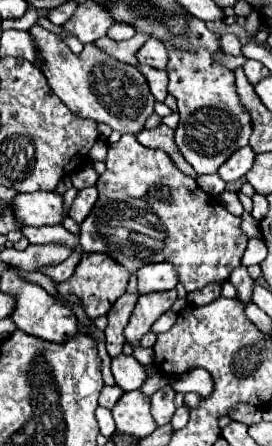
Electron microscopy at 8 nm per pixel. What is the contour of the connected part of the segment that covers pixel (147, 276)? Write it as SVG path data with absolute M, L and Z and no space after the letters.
M168 262L146 264L136 272L136 276L138 276L138 292L140 294L172 290L178 284L174 266Z

